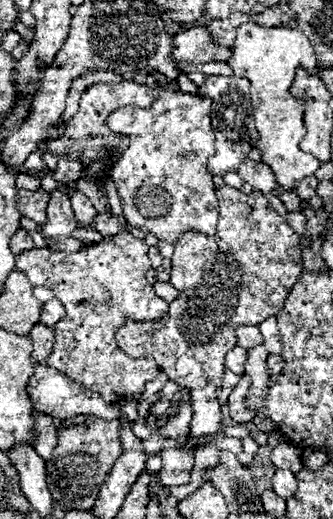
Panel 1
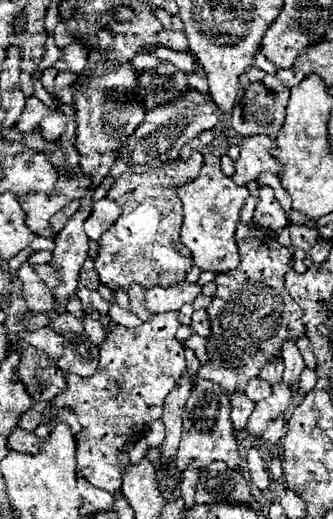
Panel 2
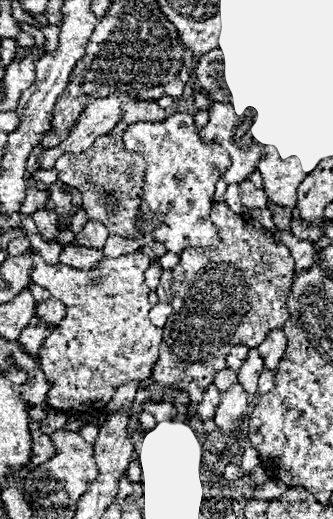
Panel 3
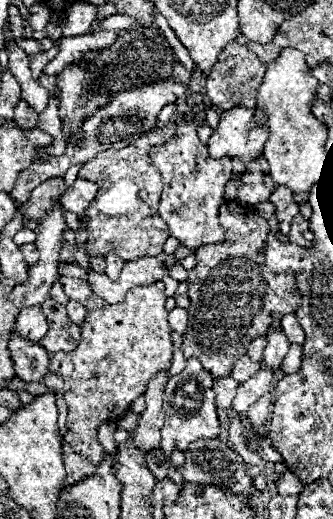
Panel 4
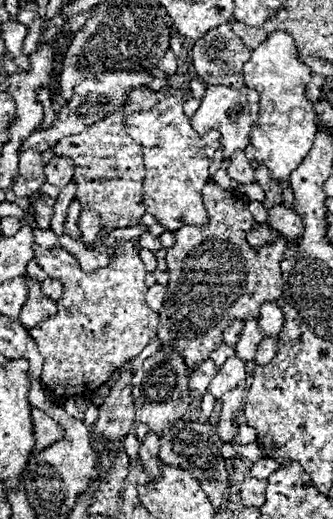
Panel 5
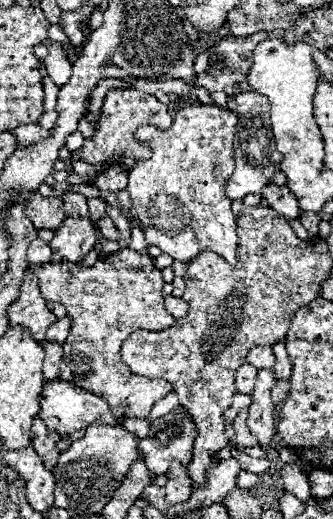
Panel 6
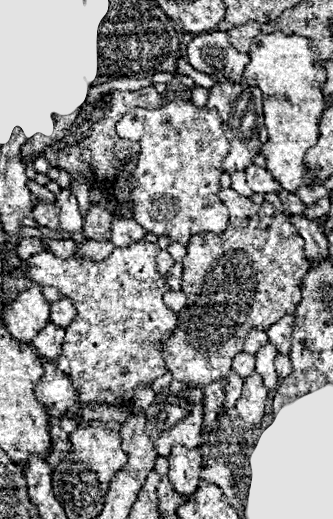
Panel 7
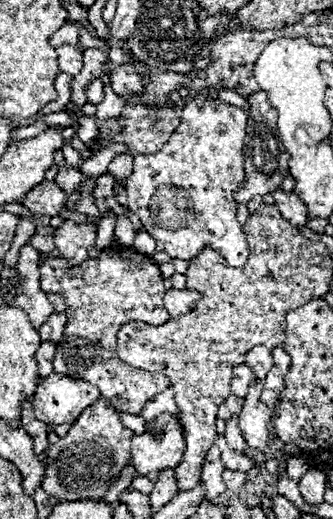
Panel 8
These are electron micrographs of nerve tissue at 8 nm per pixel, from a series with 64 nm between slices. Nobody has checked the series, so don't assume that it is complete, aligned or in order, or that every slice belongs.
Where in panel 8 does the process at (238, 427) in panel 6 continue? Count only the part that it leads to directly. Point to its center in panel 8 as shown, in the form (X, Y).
(233, 434)

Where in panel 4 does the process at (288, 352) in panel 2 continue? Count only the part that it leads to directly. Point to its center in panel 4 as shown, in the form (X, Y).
(277, 347)

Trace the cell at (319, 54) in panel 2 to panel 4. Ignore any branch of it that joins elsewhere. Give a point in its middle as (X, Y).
(322, 31)

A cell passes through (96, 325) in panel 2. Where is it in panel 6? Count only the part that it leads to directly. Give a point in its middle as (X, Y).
(60, 331)

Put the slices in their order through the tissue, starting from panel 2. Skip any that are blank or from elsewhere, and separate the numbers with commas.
2, 4, 5, 3, 7, 1, 6, 8

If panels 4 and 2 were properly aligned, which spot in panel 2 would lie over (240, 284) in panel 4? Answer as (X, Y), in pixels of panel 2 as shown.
(258, 310)

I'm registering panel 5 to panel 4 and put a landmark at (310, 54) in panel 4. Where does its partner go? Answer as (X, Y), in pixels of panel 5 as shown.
(299, 37)

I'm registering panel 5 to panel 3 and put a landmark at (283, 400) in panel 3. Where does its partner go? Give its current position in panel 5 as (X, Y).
(280, 378)

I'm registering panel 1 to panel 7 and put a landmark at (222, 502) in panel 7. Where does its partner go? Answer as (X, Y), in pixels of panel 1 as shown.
(216, 497)

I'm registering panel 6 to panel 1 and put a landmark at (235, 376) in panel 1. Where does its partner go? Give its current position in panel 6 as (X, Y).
(245, 396)

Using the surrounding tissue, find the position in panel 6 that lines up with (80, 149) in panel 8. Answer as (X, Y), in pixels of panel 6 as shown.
(73, 158)

